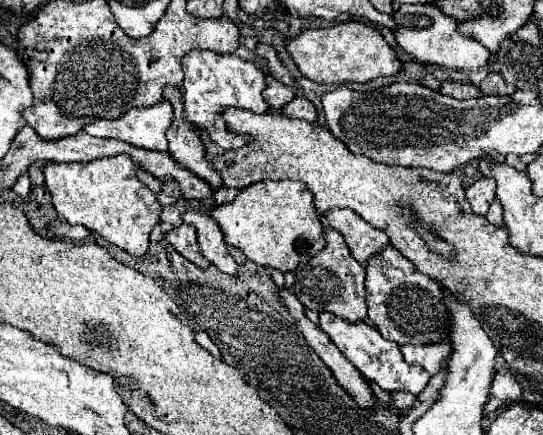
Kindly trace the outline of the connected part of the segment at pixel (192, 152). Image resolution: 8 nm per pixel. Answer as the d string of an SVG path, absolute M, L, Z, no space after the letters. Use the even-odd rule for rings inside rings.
M175 85L165 87L163 99L173 105L173 123L167 129L171 157L177 163L181 163L185 169L189 169L195 175L199 175L201 179L205 179L213 189L221 187L219 173L205 159L205 147L203 147L195 127L183 117L183 93L181 93L181 89Z

